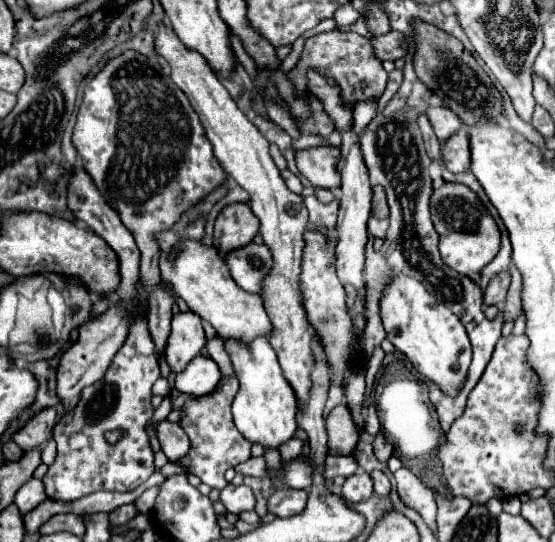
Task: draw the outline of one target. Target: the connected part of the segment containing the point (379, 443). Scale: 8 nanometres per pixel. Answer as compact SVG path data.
M378 433L378 435L374 437L374 443L372 443L372 445L374 445L374 455L376 455L376 459L378 459L382 465L386 465L388 459L392 457L392 453L394 453L394 447L384 441L384 435L382 435L382 433Z

